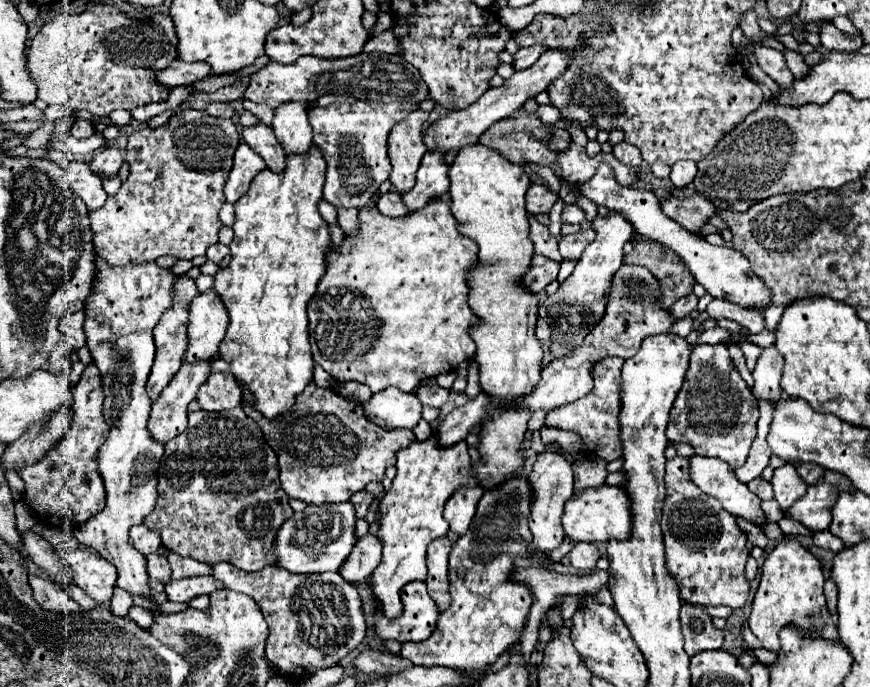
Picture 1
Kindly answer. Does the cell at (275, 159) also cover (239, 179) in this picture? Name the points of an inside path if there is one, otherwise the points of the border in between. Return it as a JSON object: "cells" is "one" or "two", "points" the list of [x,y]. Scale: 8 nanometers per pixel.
{"cells":"two","points":[[242,140],[248,146],[251,146],[254,152],[257,152],[264,158],[267,167]]}

